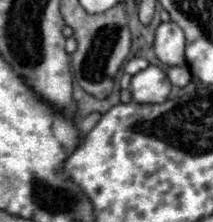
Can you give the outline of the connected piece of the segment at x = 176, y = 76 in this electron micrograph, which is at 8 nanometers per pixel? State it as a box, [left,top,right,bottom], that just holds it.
[168,65,192,87]

